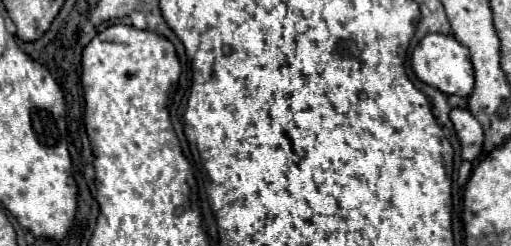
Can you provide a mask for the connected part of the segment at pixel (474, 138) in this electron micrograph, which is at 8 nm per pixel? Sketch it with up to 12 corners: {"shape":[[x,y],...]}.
{"shape":[[451,109],[461,159],[481,153],[483,129],[467,109]]}

